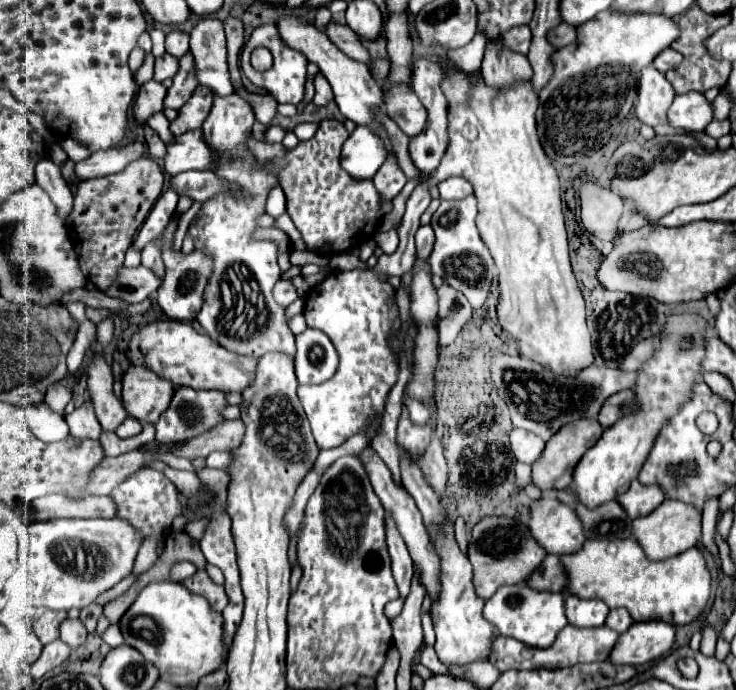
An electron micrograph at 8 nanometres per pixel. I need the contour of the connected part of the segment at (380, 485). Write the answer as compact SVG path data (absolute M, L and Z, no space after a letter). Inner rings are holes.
M365 447L365 449L357 455L357 459L361 459L361 463L363 463L363 467L365 467L367 475L369 475L369 481L371 481L371 485L373 485L373 491L375 491L377 497L381 499L385 511L395 519L395 525L397 525L397 529L399 529L399 533L401 533L401 537L403 537L403 541L405 541L405 545L407 545L407 549L409 549L409 555L411 555L413 563L419 567L419 571L421 571L421 581L423 581L423 585L425 585L427 595L431 597L431 601L437 601L439 591L441 591L441 585L439 585L441 563L439 563L439 555L435 553L435 549L433 549L433 545L431 545L431 541L429 541L429 537L427 537L423 519L419 517L419 509L417 509L417 505L415 505L413 497L411 497L399 483L393 481L393 475L391 475L389 467L383 463L383 459L375 453L373 447Z

